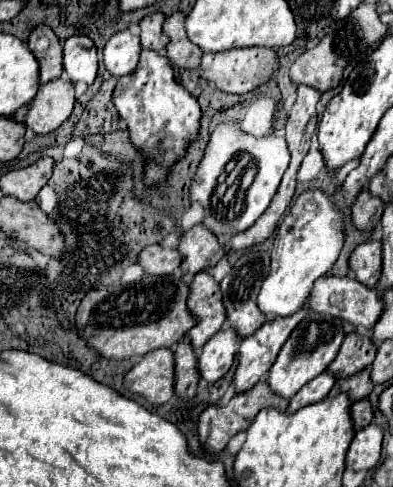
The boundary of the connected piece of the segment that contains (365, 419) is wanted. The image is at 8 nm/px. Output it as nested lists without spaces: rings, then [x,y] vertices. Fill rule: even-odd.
[[[360,399],[352,405],[352,419],[354,419],[354,425],[356,425],[356,431],[364,429],[366,425],[370,425],[374,417],[374,411],[372,411],[372,403],[370,399]]]

